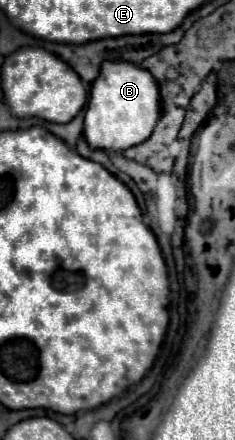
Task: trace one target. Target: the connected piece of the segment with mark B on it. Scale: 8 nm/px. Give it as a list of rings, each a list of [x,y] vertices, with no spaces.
[[[106,61],[98,79],[92,83],[90,101],[84,117],[84,137],[92,149],[122,153],[146,141],[160,119],[160,93],[154,77],[126,61]]]

